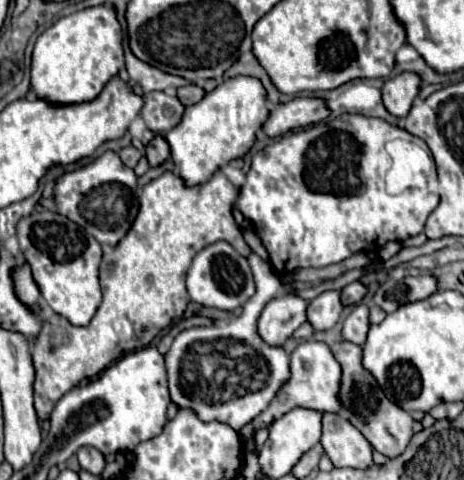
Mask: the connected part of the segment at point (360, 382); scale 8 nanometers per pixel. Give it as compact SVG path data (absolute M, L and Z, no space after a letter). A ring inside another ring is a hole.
M342 341L332 349L334 357L338 359L338 363L342 365L342 389L340 389L340 397L342 397L342 411L348 413L350 423L370 441L370 445L386 455L386 457L396 457L402 455L406 445L412 439L412 423L414 419L410 417L410 413L406 413L404 409L400 409L398 405L394 405L378 387L376 379L362 367L362 347Z

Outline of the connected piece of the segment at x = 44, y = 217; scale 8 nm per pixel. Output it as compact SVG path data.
M34 211L22 217L16 223L16 237L42 299L72 325L88 325L102 301L98 283L98 265L102 261L100 243L56 211Z

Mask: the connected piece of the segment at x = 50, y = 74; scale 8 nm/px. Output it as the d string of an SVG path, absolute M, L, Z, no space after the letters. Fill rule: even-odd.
M88 7L62 17L34 45L30 89L50 105L80 105L100 95L104 85L124 67L122 29L114 7Z

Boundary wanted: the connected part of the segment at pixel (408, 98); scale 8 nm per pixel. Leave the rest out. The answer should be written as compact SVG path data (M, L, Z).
M400 73L394 79L386 79L382 85L382 101L394 117L406 117L420 87L416 73Z

